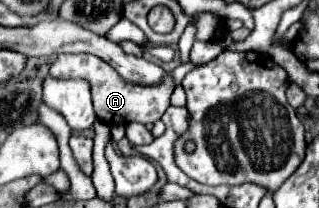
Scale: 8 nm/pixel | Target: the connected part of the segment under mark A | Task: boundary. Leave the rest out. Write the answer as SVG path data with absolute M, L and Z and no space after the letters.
M59 55L57 61L51 65L51 77L55 79L69 79L69 77L79 77L89 81L91 85L91 95L93 95L93 107L99 117L99 121L107 125L127 125L127 123L143 123L143 125L153 125L169 107L169 97L175 89L171 75L167 75L167 81L163 85L135 85L123 81L115 69L105 63L103 59L95 55Z

